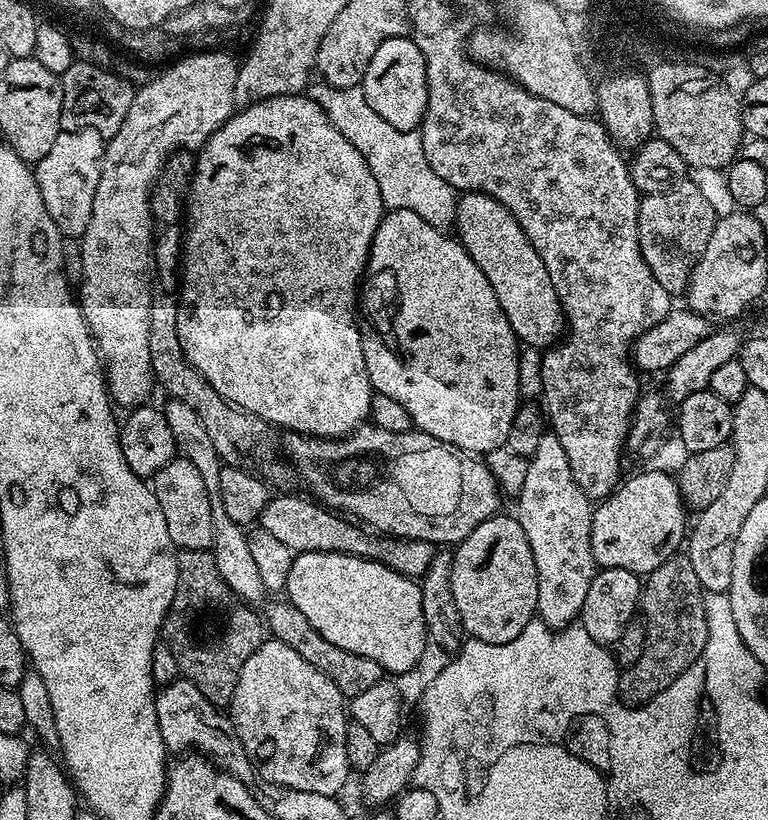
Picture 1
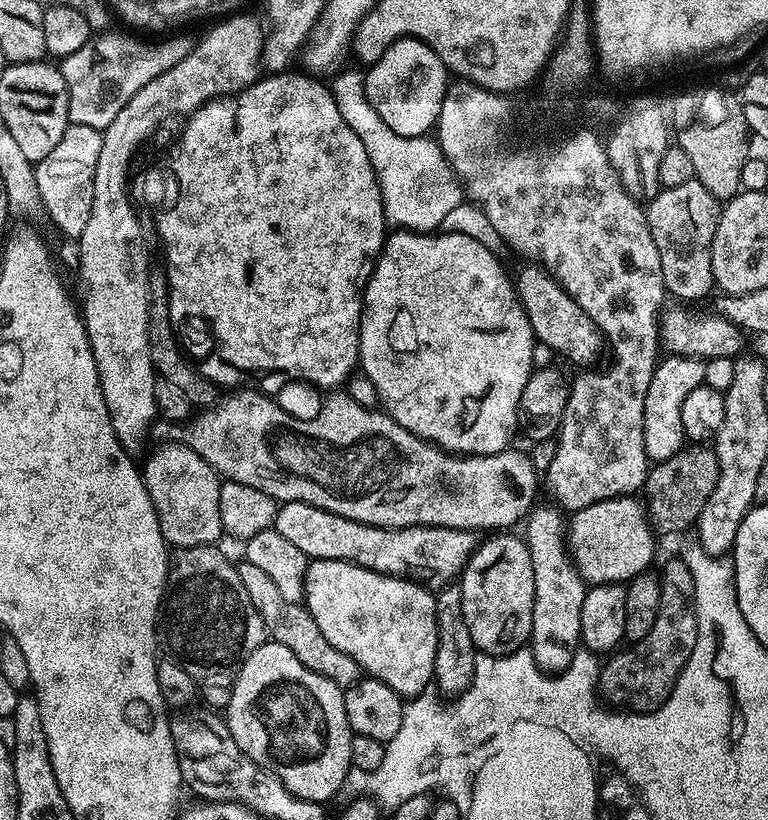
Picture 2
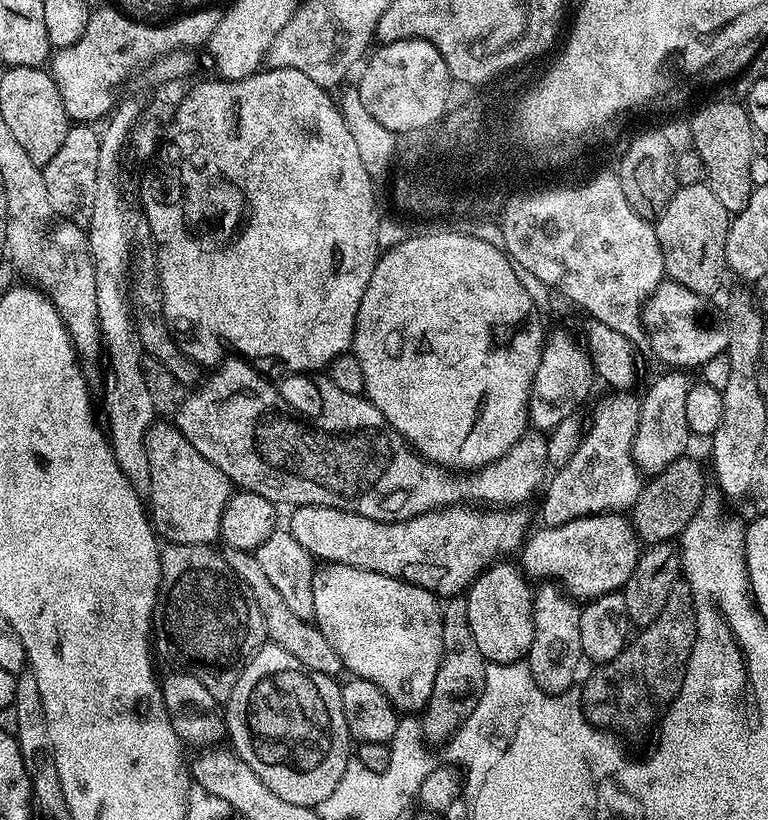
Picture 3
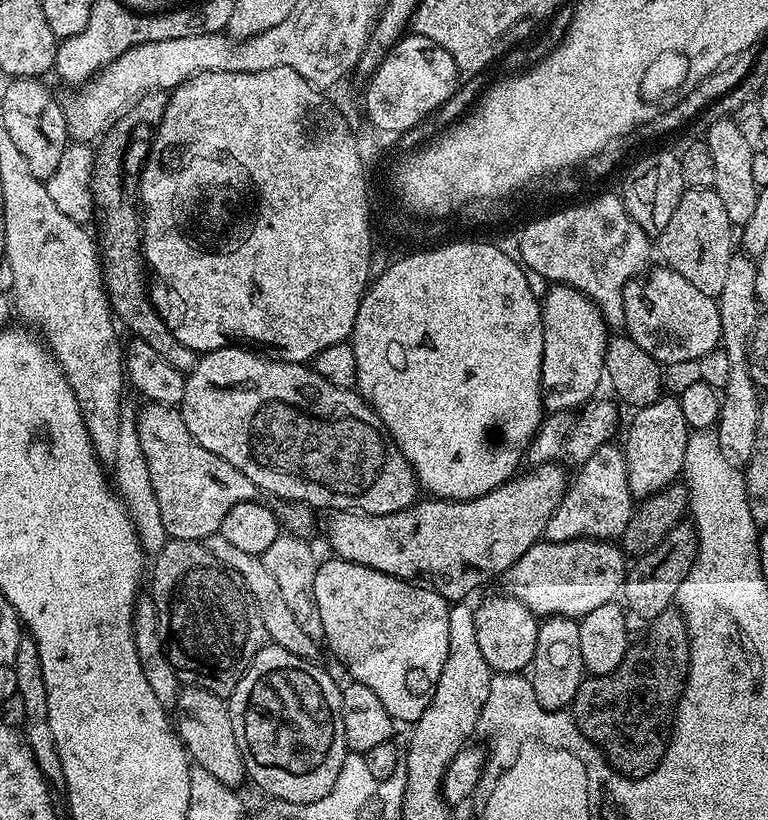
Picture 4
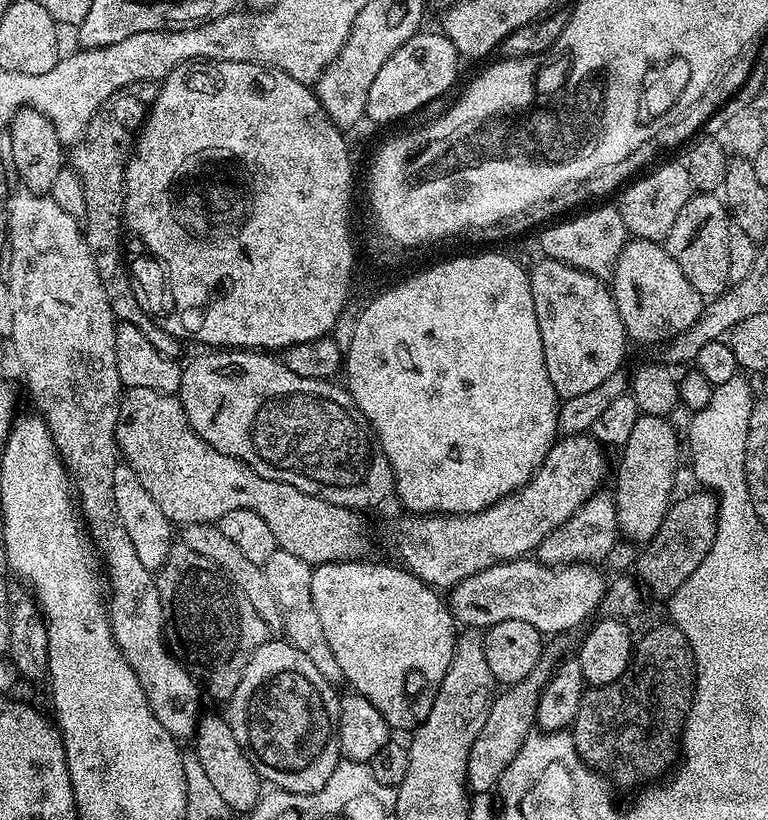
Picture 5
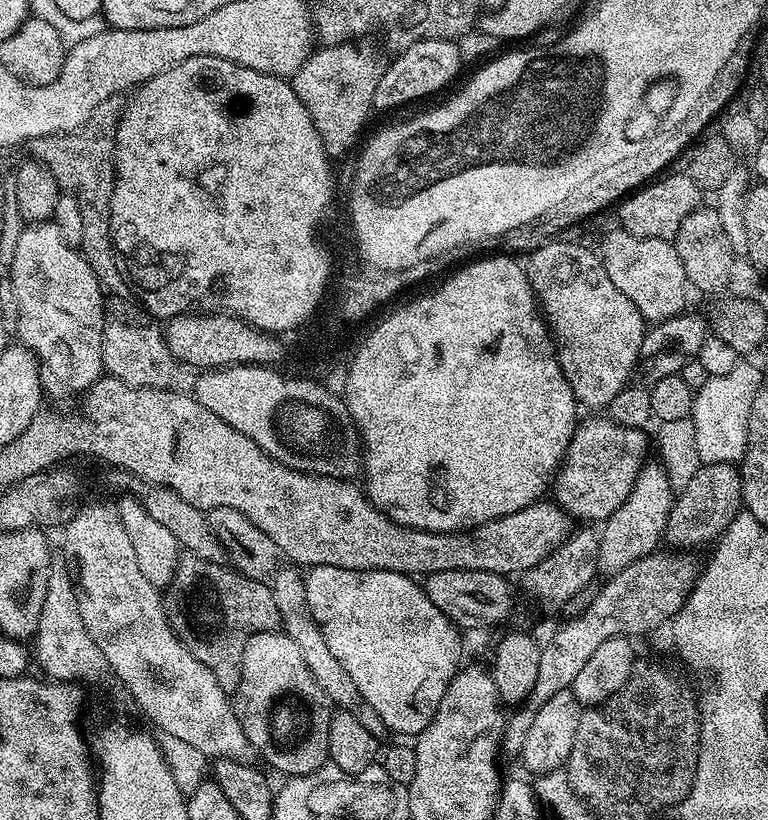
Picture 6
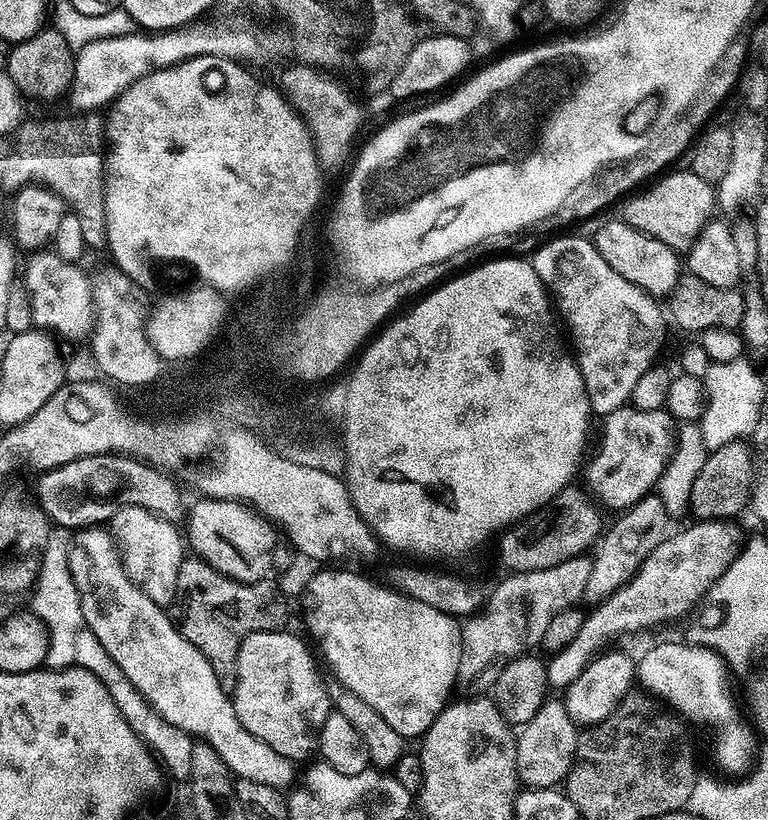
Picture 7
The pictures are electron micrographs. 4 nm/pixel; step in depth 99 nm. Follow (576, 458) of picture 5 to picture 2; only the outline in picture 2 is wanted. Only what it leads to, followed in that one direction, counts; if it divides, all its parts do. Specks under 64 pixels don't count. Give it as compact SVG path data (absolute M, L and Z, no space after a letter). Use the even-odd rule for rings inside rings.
M306 502L281 503L276 509L274 527L282 538L298 546L309 561L341 560L371 572L417 582L448 582L451 576L452 579L459 577L464 563L478 543L472 532L464 532L461 528L379 528L351 520L342 514L327 512L318 506L310 506Z

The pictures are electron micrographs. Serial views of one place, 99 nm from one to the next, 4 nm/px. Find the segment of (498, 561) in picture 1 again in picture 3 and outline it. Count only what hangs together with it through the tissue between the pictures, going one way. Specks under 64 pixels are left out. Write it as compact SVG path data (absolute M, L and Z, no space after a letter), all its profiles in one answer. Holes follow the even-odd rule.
M492 562L473 580L466 590L468 597L468 625L478 650L482 650L488 664L515 664L523 661L534 638L532 621L533 585L519 567Z

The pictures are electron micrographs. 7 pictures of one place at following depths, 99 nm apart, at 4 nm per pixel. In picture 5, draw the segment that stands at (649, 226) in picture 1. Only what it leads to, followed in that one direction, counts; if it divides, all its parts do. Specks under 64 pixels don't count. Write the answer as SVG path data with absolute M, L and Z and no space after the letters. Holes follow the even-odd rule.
M693 194L682 206L670 234L662 241L670 258L678 262L686 282L705 298L719 296L729 287L730 274L730 213L721 197L716 194Z

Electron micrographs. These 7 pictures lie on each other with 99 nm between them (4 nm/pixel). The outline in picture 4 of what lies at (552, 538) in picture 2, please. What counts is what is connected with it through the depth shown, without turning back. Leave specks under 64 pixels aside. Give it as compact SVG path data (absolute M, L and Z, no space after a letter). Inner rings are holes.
M550 616L539 621L536 653L530 665L532 689L546 710L567 709L578 694L578 686L586 679L582 650L578 646L579 623L570 616Z

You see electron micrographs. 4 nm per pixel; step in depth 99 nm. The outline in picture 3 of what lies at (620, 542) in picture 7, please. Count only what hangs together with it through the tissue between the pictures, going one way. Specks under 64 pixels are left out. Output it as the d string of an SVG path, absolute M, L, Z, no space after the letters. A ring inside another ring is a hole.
M664 370L664 373L640 396L638 430L632 447L636 466L644 474L655 474L666 470L676 459L689 450L690 433L686 426L686 394L690 394L693 381L684 370Z

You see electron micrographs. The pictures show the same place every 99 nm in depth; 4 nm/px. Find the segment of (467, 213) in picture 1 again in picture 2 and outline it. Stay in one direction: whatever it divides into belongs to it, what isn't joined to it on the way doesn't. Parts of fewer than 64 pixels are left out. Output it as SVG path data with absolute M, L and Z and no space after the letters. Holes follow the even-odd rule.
M528 266L514 276L514 295L519 301L524 314L532 327L532 335L537 341L540 340L552 352L557 352L560 356L565 356L568 360L584 366L587 360L592 360L596 356L602 342L599 333L596 331L593 322L583 310L577 306L566 294L566 290L561 284L549 276L543 268L539 266Z

